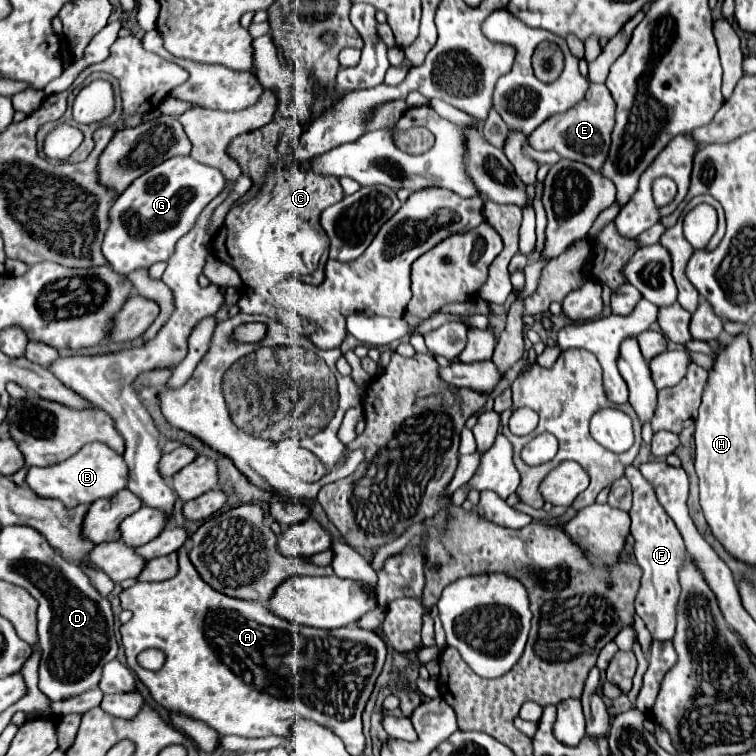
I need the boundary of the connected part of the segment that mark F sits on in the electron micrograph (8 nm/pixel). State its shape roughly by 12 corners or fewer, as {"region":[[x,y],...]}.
{"region":[[628,466],[634,602],[654,640],[676,634],[678,572],[688,562],[652,484]]}

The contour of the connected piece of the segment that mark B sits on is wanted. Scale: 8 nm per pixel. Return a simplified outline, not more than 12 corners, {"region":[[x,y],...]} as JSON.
{"region":[[88,442],[68,460],[30,466],[26,484],[66,508],[112,498],[124,458]]}

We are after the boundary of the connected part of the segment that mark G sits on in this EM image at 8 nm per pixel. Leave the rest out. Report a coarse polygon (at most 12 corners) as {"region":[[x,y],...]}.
{"region":[[176,156],[110,208],[104,258],[120,274],[166,262],[222,190]]}

